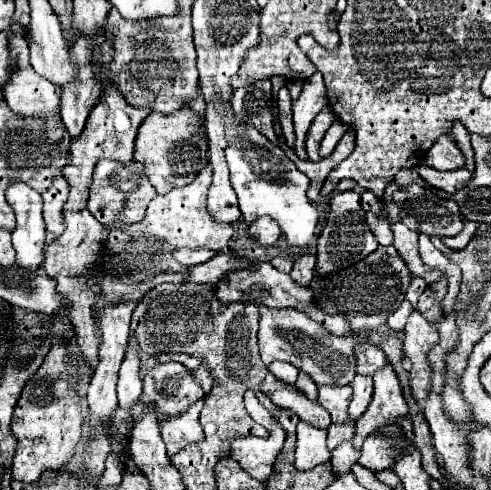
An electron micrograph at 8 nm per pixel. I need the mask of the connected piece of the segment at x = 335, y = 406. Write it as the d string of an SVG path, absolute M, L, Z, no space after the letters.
M324 386L320 388L320 394L318 394L318 402L330 412L332 418L336 418L336 424L344 424L350 420L350 414L348 414L350 400L352 400L350 386L338 386L338 388Z

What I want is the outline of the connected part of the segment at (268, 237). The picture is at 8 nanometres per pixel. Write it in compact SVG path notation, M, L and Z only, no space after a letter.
M262 216L256 222L250 224L250 234L254 240L258 240L262 246L272 246L282 236L278 224L270 216Z

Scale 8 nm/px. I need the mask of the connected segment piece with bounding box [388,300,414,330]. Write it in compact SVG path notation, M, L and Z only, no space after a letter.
M404 300L402 306L394 314L390 314L390 318L388 318L388 324L392 326L392 330L404 330L404 324L406 324L408 316L412 314L412 310L414 310L412 304L408 300Z

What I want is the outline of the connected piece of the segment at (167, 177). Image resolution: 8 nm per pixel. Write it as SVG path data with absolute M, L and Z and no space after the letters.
M180 108L174 114L150 112L138 126L138 136L134 142L134 160L144 166L144 174L158 194L162 194L162 190L170 192L172 188L190 184L202 170L202 166L206 166L208 140L204 134L190 134L190 122L192 110Z

